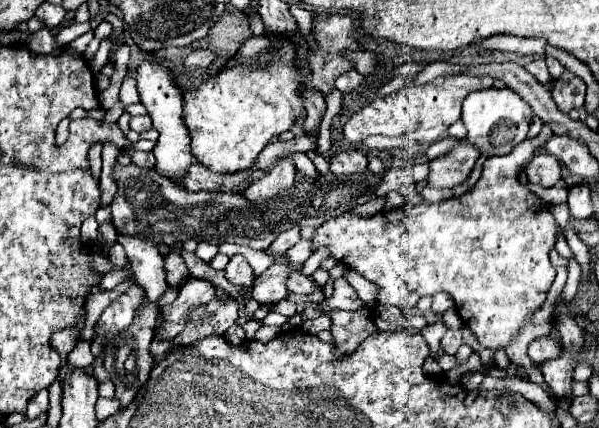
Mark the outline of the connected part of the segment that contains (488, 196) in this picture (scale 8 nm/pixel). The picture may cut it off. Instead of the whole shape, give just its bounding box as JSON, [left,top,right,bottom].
[311,126,563,352]

